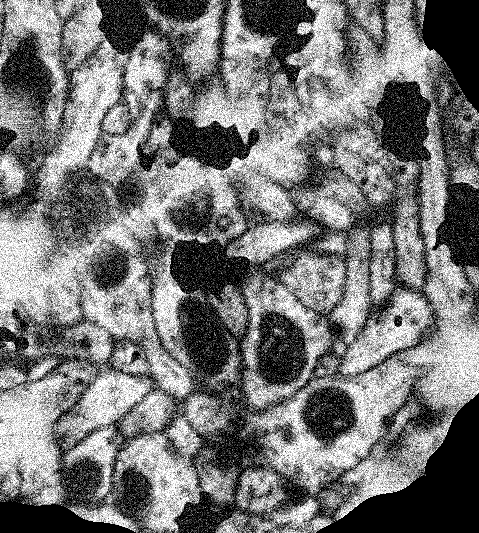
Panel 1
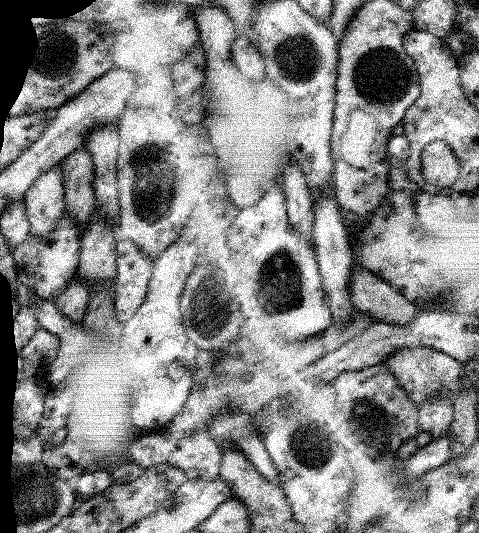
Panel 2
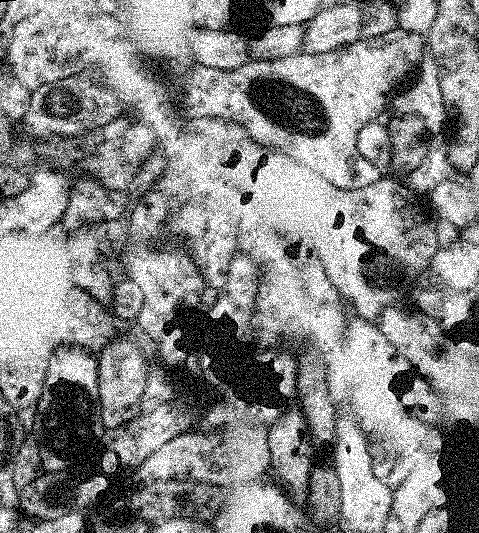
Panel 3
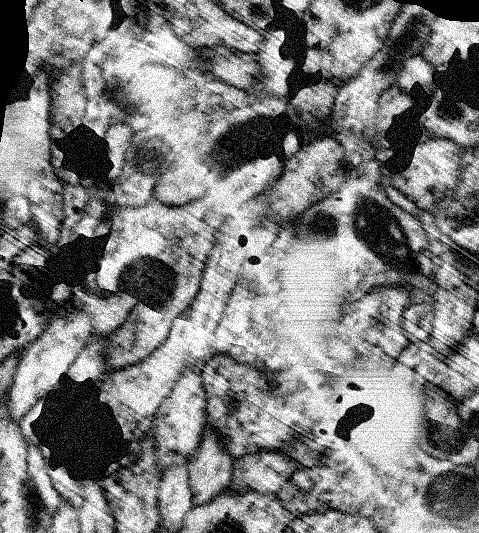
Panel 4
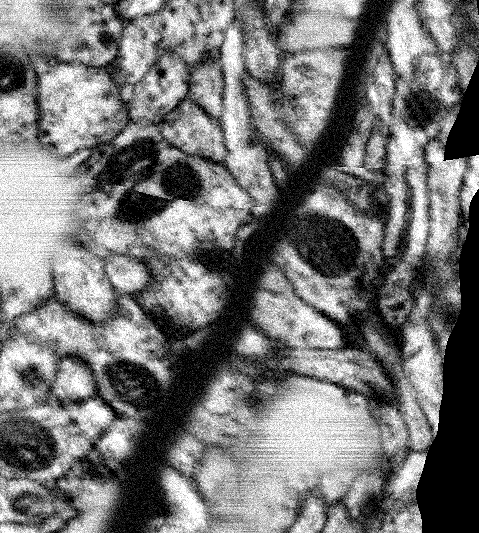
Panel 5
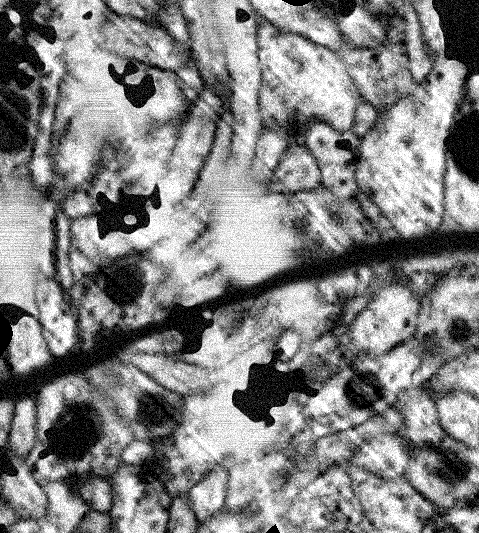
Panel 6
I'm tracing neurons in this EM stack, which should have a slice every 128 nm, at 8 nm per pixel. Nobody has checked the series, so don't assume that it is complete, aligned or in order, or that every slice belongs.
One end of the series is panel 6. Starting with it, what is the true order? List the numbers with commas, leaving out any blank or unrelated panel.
6, 5, 4, 3, 2, 1

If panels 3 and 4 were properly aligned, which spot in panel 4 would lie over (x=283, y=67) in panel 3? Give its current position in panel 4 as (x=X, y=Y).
(x=262, y=98)

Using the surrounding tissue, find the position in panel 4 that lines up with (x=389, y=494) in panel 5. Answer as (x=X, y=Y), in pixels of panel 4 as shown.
(x=15, y=504)

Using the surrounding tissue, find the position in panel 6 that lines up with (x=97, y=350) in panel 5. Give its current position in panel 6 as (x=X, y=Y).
(x=392, y=359)

